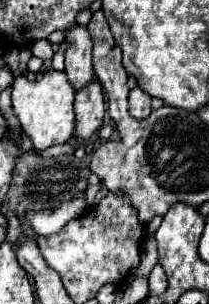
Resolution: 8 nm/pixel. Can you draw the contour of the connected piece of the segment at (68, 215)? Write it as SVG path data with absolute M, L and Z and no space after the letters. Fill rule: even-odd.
M79 197L53 211L27 211L25 219L39 237L49 237L57 233L65 223L79 217L83 211L85 211L85 197Z

